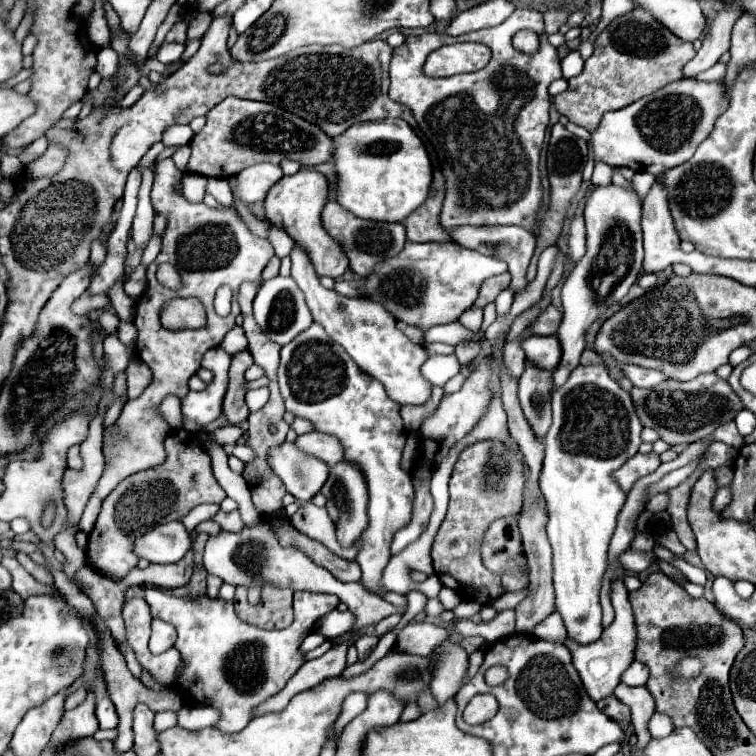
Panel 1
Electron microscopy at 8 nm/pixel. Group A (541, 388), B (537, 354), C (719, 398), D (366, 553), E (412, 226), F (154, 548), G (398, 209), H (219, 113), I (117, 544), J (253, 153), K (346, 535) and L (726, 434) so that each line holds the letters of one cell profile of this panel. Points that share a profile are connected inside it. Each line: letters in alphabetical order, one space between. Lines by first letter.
A
B
C
D
E
F
G
H J
I
K
L

